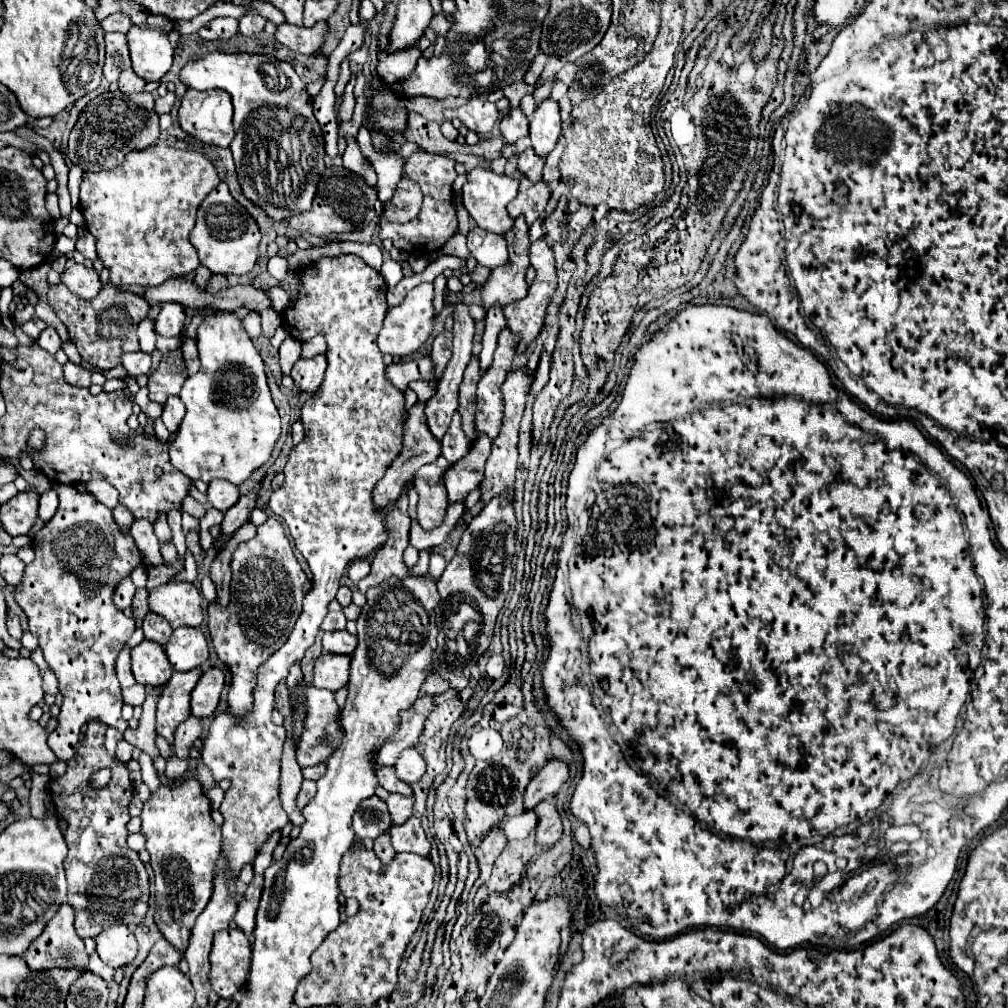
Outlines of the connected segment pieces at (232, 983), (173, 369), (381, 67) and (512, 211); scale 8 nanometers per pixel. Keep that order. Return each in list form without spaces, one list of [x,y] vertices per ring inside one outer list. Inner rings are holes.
[[[226,928],[216,932],[210,952],[210,984],[220,998],[232,998],[240,992],[248,978],[252,962],[250,938],[240,928]]]
[[[180,348],[164,354],[160,366],[148,378],[150,400],[164,404],[168,396],[180,392],[186,378],[188,374],[186,374],[186,364],[184,364],[184,356]]]
[[[418,46],[406,48],[402,52],[394,52],[394,54],[378,52],[376,74],[390,86],[398,86],[398,82],[404,80],[404,76],[410,76],[414,72],[420,56],[422,56],[422,50]]]
[[[520,176],[520,194],[508,204],[508,214],[512,218],[524,214],[528,226],[544,214],[544,208],[550,200],[550,184],[544,180],[532,184],[526,176]]]

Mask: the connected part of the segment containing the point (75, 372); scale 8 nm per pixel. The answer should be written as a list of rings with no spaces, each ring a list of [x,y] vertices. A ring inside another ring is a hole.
[[[68,362],[64,366],[64,378],[72,386],[84,386],[84,388],[88,388],[92,384],[90,382],[90,372],[84,366],[78,366],[78,364],[72,364],[72,362]]]

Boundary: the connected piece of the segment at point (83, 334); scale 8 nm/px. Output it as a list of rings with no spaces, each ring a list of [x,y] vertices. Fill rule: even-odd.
[[[108,282],[102,286],[96,298],[80,300],[80,296],[72,296],[72,292],[64,288],[64,284],[58,284],[50,286],[48,302],[54,308],[56,316],[66,324],[70,340],[76,344],[80,356],[92,366],[100,370],[110,370],[114,366],[120,366],[122,354],[136,352],[140,348],[136,338],[136,328],[148,316],[150,310],[150,304],[142,296],[120,290]]]

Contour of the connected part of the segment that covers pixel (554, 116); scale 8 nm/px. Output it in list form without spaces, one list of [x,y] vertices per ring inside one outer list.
[[[546,98],[532,114],[530,120],[530,140],[532,148],[540,156],[548,156],[548,152],[556,146],[560,138],[562,122],[560,122],[560,106],[556,100]]]

